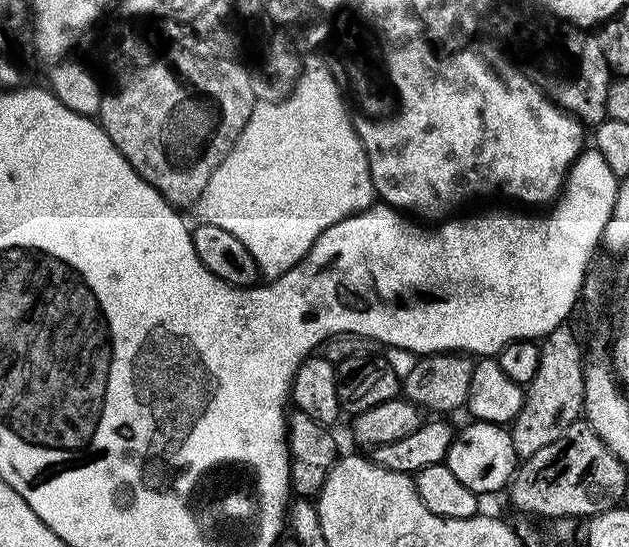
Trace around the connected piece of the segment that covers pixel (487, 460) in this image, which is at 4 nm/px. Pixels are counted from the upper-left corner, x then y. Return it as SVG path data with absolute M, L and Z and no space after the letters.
M471 420L470 425L459 428L454 434L454 441L448 447L445 464L464 487L473 493L498 493L507 488L514 480L516 470L520 465L520 458L516 447L510 438L509 428L493 425L487 421Z

